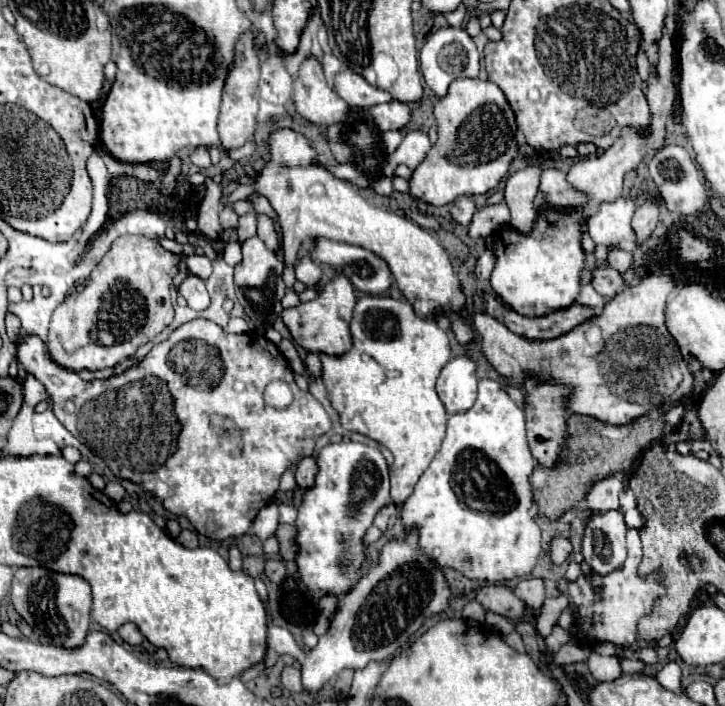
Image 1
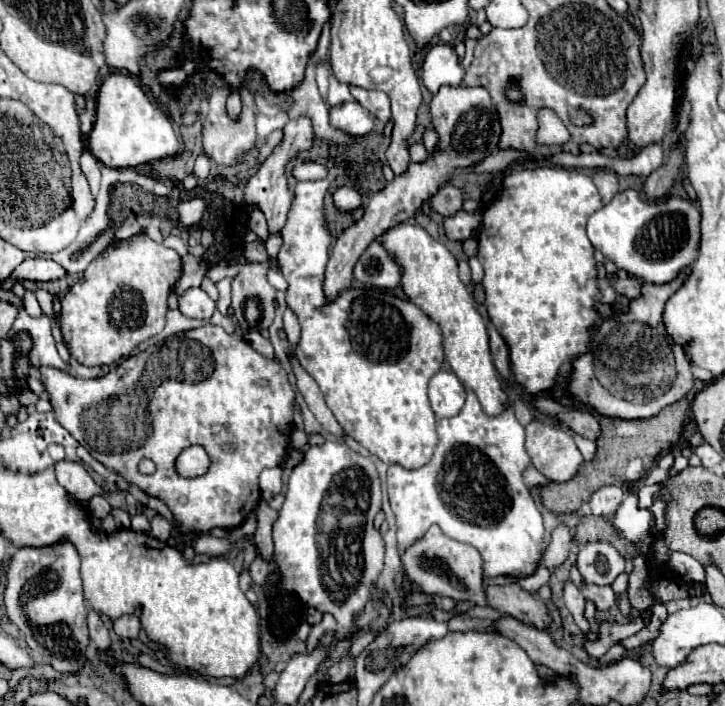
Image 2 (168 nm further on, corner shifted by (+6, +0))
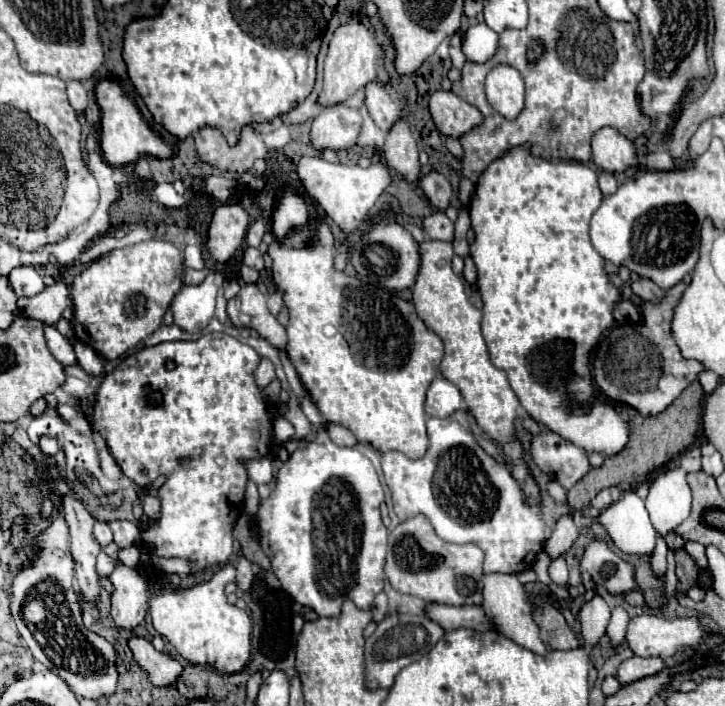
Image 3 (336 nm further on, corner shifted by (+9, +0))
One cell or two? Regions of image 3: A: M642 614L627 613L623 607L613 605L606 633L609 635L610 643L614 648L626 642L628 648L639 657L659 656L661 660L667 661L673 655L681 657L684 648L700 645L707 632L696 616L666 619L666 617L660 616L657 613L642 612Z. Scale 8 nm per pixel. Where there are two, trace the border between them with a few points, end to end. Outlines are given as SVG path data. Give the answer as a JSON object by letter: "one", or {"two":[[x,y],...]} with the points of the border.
{"A":{"two":[[631,613],[624,635],[625,641]]}}

